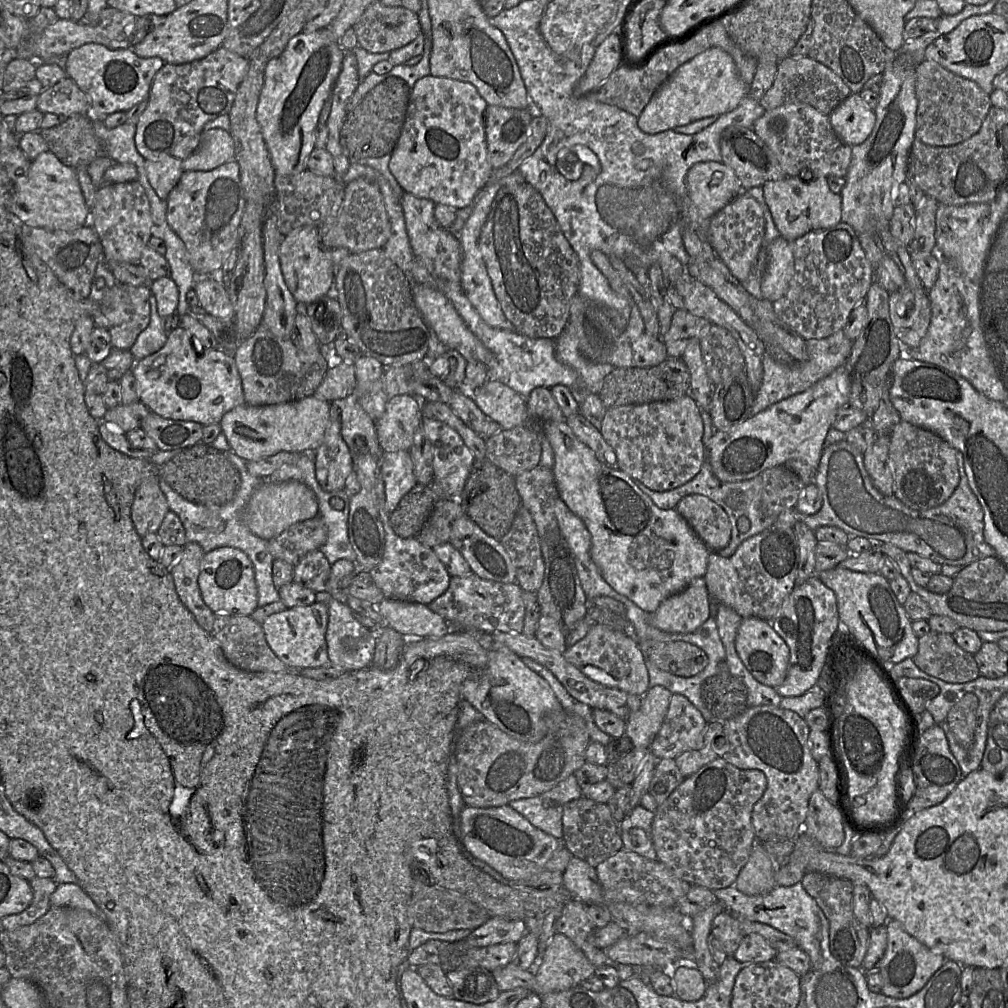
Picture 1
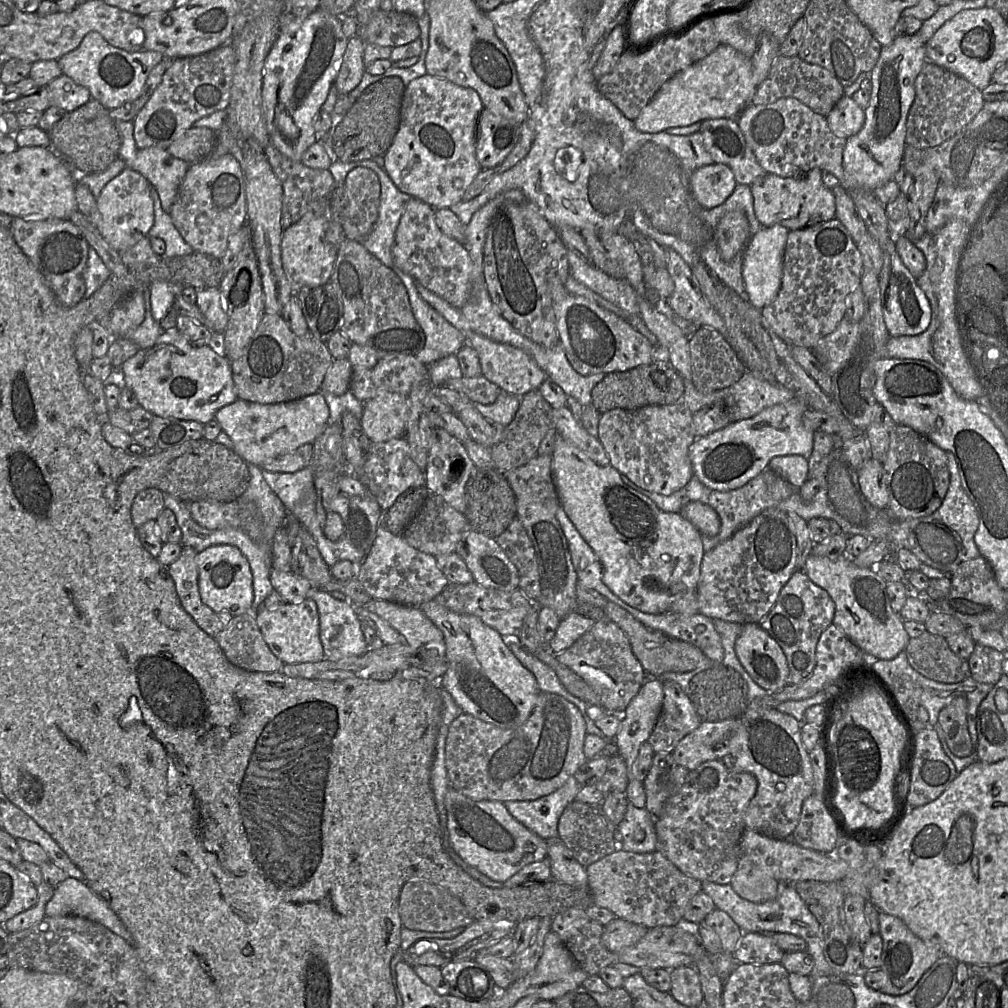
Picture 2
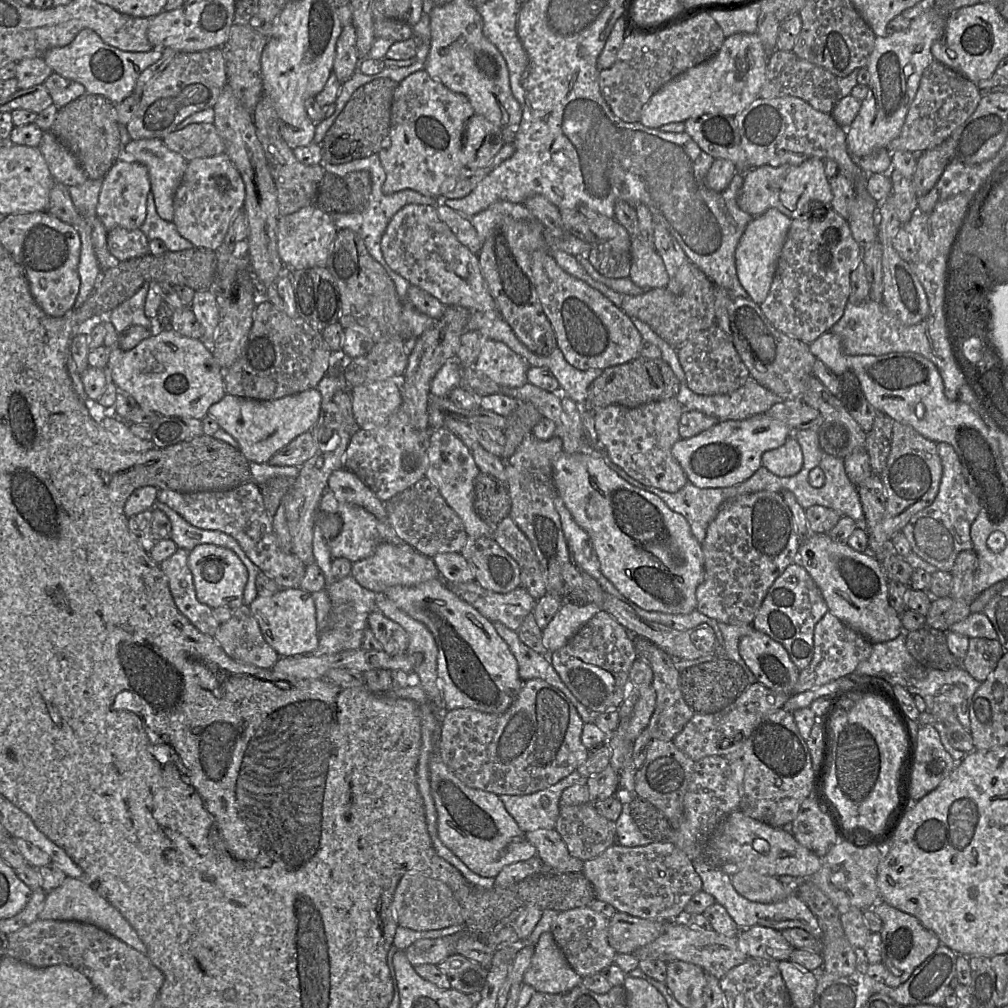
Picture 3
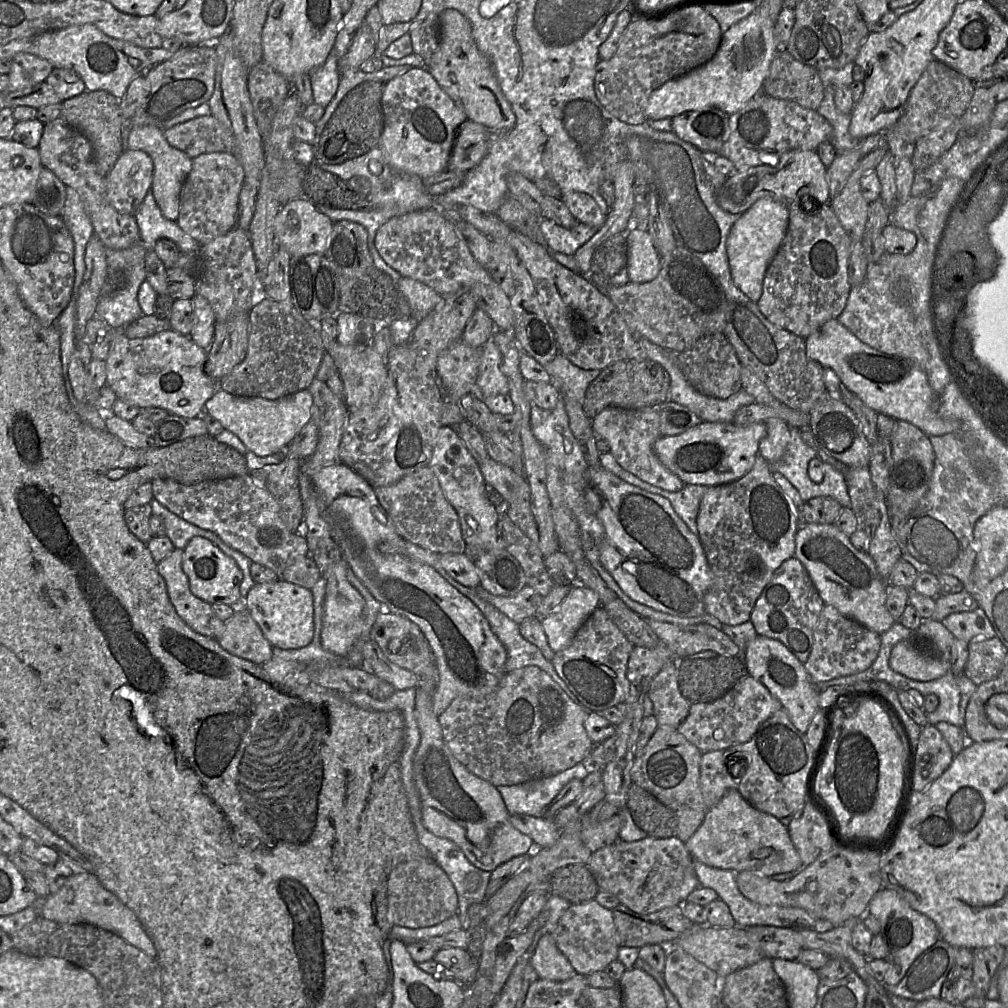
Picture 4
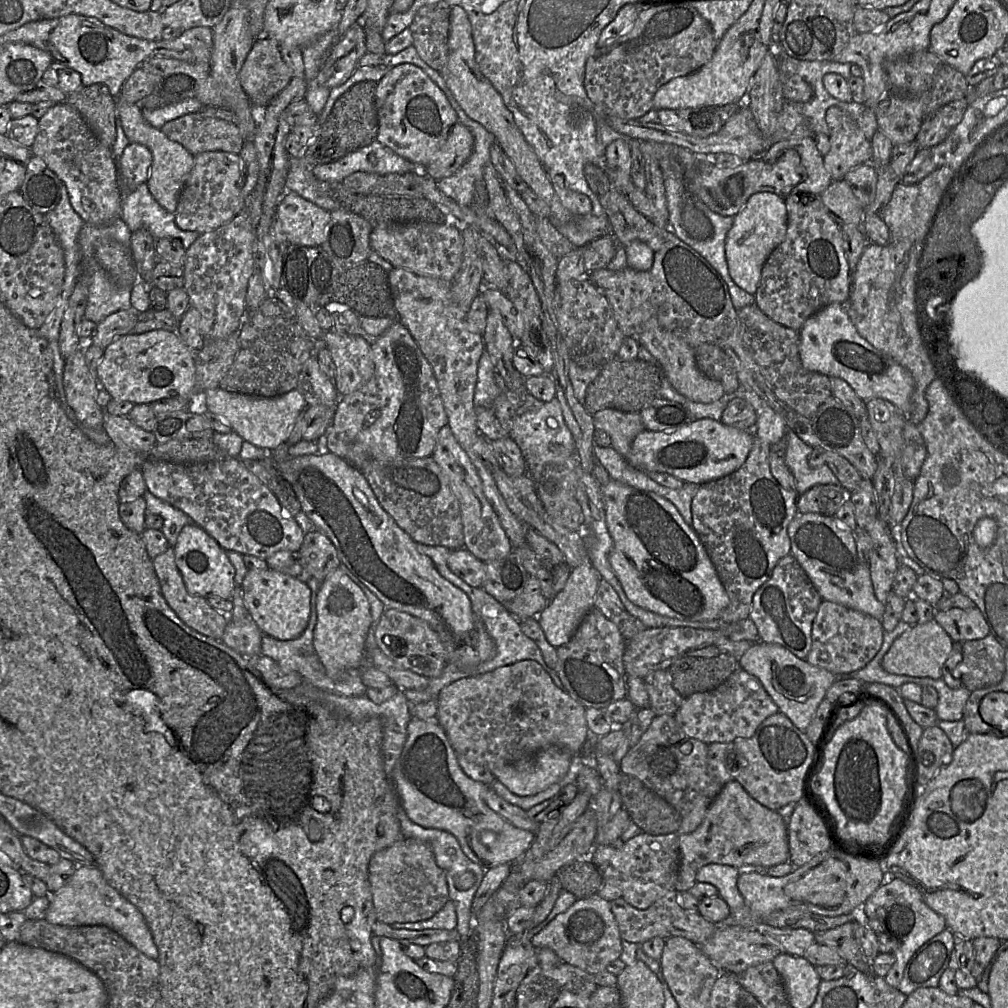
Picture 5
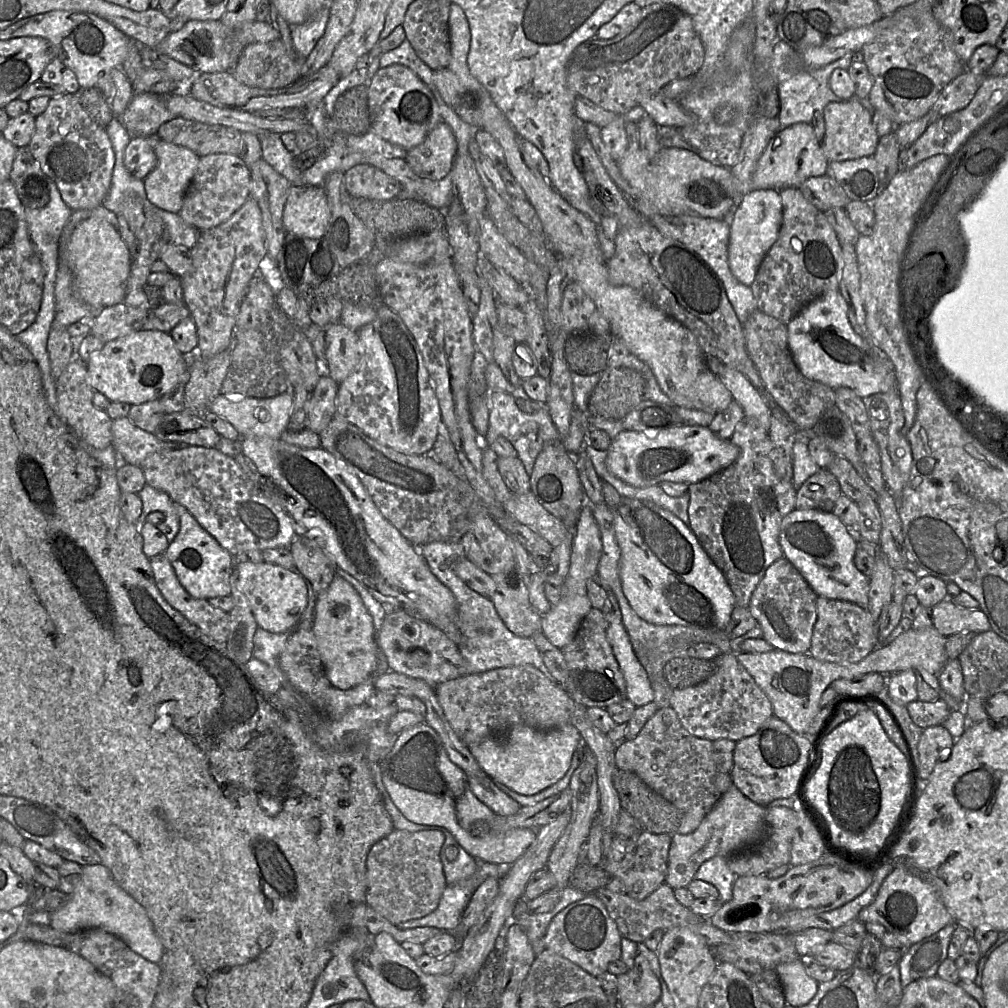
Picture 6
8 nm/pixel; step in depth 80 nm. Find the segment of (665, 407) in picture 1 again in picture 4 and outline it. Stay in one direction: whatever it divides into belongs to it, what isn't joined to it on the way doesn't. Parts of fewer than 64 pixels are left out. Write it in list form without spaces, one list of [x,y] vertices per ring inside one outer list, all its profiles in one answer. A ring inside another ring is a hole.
[[[659,406],[640,409],[608,407],[592,420],[593,431],[608,441],[611,454],[625,470],[639,479],[663,490],[676,492],[682,489],[682,480],[662,465],[654,452],[656,440],[662,436],[660,431]]]

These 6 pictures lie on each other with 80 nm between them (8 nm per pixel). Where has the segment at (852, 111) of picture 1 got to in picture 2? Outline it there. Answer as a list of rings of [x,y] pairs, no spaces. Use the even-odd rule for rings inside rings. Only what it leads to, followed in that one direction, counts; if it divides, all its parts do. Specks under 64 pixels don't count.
[[[843,96],[827,115],[832,132],[838,137],[848,139],[856,135],[865,122],[865,109],[851,96]]]

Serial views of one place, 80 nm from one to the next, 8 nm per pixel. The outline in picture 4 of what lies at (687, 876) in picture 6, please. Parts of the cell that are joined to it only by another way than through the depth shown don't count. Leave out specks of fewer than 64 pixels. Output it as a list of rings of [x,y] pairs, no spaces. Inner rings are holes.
[[[738,789],[729,790],[706,812],[703,822],[685,846],[695,860],[734,872],[750,871],[771,877],[806,867],[802,866],[787,826],[780,819],[753,807]]]

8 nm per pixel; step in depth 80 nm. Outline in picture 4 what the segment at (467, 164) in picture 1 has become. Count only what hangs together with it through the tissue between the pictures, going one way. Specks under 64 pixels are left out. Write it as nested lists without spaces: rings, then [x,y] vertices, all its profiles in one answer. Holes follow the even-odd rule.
[[[412,67],[394,77],[386,83],[381,103],[384,128],[378,147],[392,170],[421,180],[446,171],[459,127],[467,115],[429,71]]]

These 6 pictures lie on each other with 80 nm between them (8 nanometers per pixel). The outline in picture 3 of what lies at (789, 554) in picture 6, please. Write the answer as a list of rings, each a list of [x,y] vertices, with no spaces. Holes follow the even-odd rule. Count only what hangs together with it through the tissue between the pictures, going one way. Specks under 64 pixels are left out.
[[[811,534],[801,542],[796,562],[801,564],[812,577],[820,589],[829,611],[872,644],[893,640],[904,631],[901,616],[889,604],[889,580],[881,563],[871,553],[858,552],[847,543],[832,540],[828,534]]]

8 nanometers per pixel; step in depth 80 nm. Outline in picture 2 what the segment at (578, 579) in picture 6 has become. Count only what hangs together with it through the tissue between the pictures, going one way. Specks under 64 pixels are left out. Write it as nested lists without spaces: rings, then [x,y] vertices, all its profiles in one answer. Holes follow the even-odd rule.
[[[576,611],[569,613],[560,620],[556,633],[547,647],[555,654],[566,650],[585,634],[594,622]]]

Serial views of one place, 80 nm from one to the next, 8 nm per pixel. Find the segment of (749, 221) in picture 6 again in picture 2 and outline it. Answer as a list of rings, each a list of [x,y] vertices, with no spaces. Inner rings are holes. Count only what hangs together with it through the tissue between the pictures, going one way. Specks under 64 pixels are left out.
[[[780,224],[763,226],[751,235],[742,254],[742,277],[750,303],[763,308],[777,296],[782,282],[785,248],[790,230]]]

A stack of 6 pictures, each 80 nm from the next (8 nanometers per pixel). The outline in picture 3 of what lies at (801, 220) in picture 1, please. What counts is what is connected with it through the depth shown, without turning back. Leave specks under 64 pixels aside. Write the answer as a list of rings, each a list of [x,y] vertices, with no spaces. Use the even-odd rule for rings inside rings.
[[[810,158],[798,165],[783,164],[779,167],[760,166],[743,174],[743,185],[737,197],[738,206],[753,217],[764,214],[769,209],[777,209],[791,220],[809,218],[812,212],[823,205],[831,208],[833,193],[824,171],[824,163],[819,158]]]

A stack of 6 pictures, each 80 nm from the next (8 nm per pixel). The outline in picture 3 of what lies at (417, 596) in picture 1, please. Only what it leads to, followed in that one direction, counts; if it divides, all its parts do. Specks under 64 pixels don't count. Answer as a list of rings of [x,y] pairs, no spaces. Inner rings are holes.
[[[381,543],[374,553],[364,560],[353,563],[351,575],[364,588],[378,596],[393,586],[415,586],[420,583],[441,578],[432,558],[416,551],[412,546]]]

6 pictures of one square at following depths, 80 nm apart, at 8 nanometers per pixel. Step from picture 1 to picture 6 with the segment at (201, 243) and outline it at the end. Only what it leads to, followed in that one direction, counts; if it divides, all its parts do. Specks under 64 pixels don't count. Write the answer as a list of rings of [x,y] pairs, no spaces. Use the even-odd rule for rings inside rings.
[[[209,154],[201,156],[185,192],[178,213],[187,225],[200,231],[226,222],[249,197],[250,170],[239,155]]]

